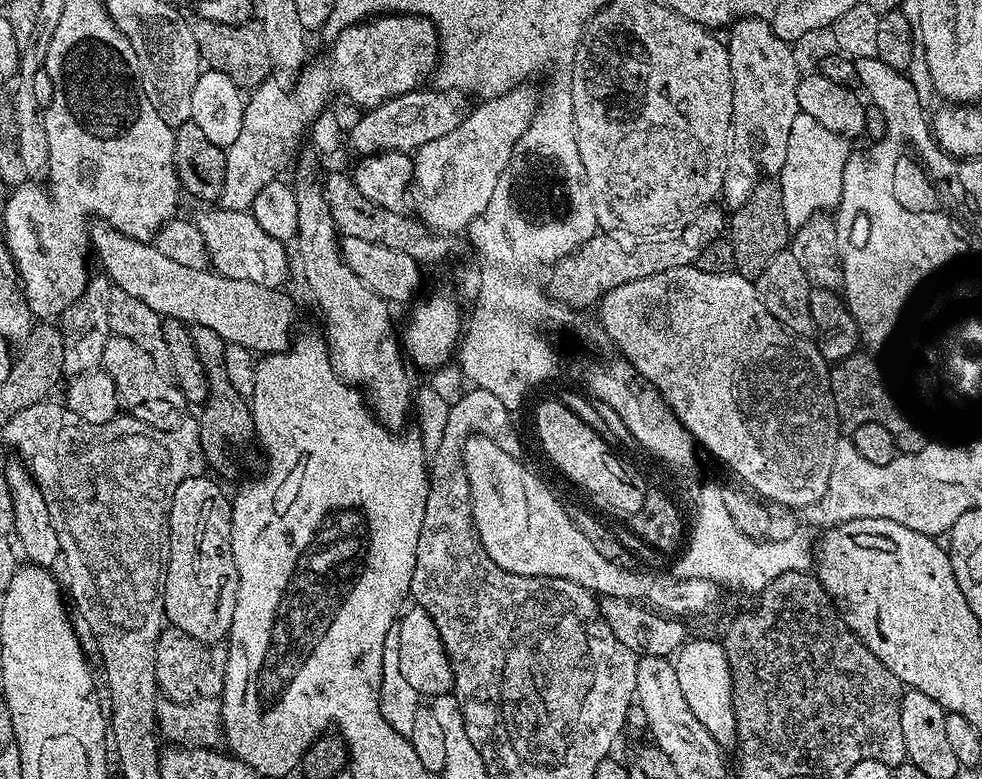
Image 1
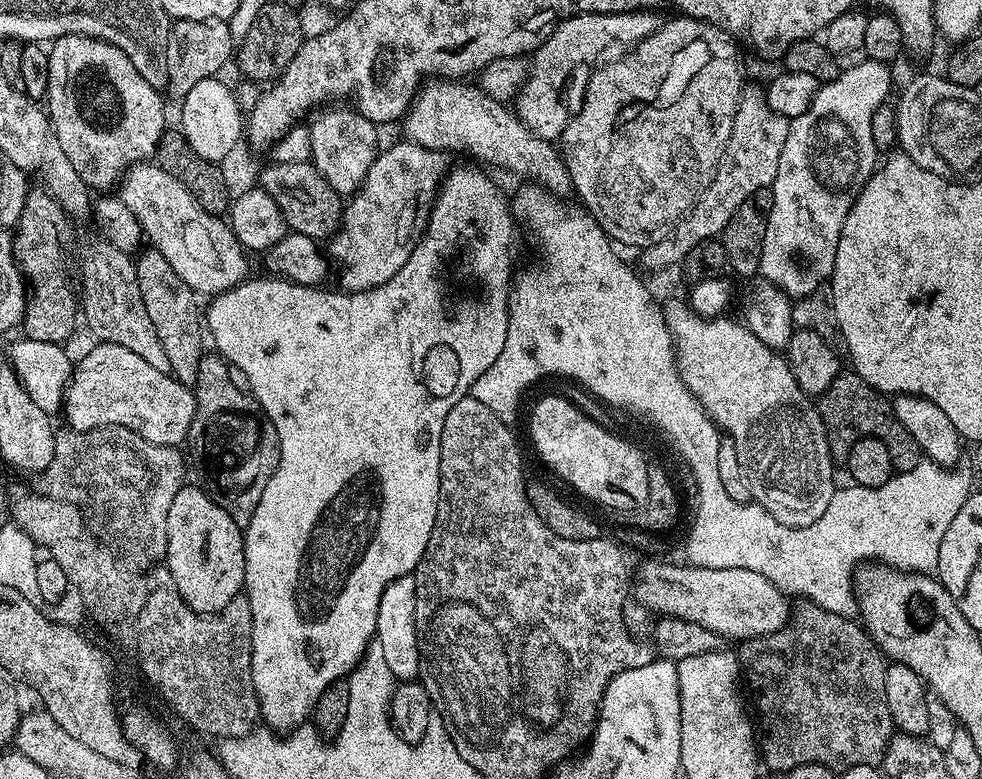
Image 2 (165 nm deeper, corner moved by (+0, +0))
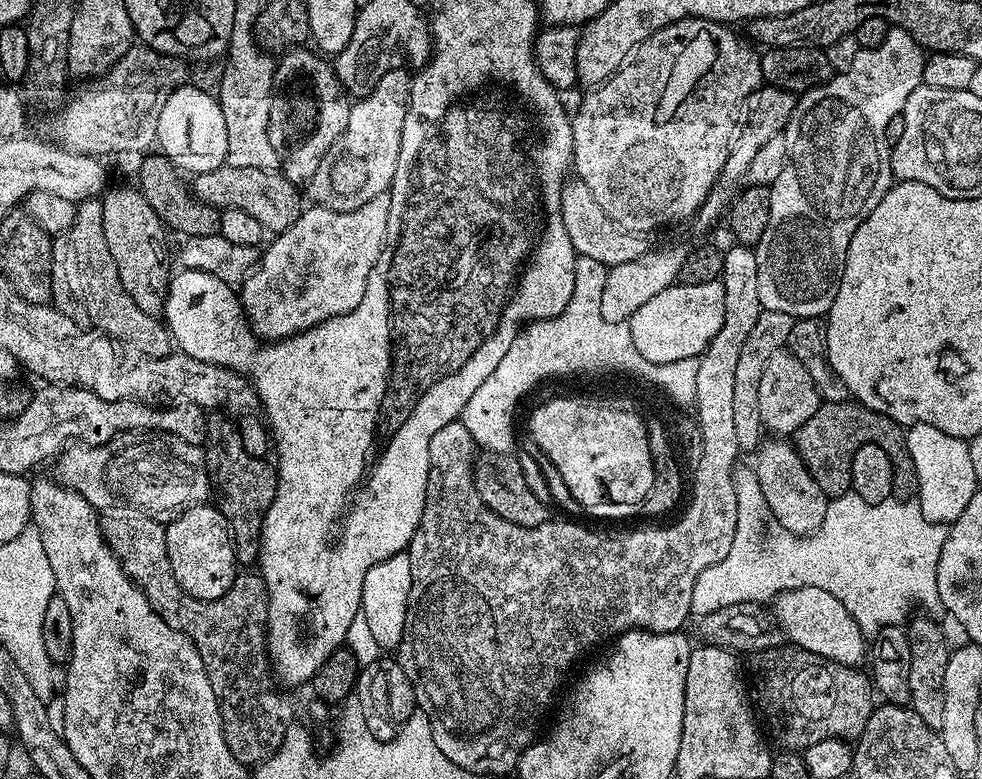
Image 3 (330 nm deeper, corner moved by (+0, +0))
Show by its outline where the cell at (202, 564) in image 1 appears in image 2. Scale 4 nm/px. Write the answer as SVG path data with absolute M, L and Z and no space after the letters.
M182 487L178 494L174 494L174 502L170 502L166 567L170 570L174 586L186 606L203 616L213 616L215 612L230 606L235 596L241 595L244 587L244 533L241 525L236 524L234 518L230 518L226 510L222 510L222 506L218 506L208 497L203 487Z

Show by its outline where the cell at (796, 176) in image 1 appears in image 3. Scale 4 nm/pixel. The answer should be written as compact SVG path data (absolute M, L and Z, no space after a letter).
M889 27L888 36L877 48L865 48L850 62L846 69L837 71L827 84L819 84L816 88L809 88L796 101L796 109L790 118L788 125L784 127L782 135L786 138L786 158L782 174L772 183L770 194L770 222L766 222L766 230L762 238L754 245L756 261L758 262L758 298L761 309L765 312L781 312L790 314L794 318L820 318L834 306L834 298L838 294L838 286L842 282L842 270L846 266L846 250L850 250L850 238L854 238L854 230L862 226L862 222L882 202L888 189L894 183L892 174L892 154L886 138L886 122L890 122L892 116L903 113L904 103L914 90L920 87L924 79L925 49L910 34L906 34L900 28Z

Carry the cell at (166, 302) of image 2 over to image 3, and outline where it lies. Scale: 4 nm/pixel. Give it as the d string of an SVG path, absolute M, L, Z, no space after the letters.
M139 187L116 188L105 191L100 205L102 206L102 234L106 234L106 246L110 246L110 258L114 258L114 266L118 266L118 278L138 302L138 310L159 317L164 311L164 300L168 296L170 271L164 261L164 252L160 249L160 219L140 193Z

